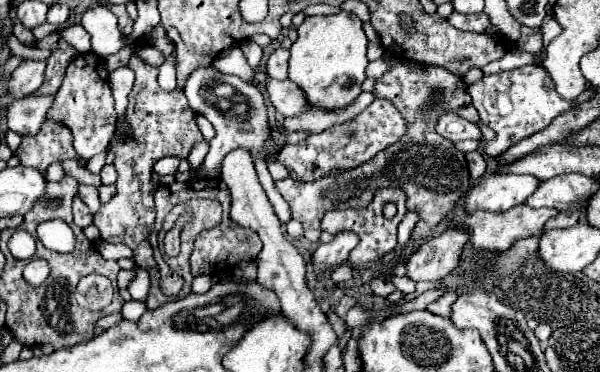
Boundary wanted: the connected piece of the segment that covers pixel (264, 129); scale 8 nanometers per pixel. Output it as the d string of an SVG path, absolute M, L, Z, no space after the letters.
M210 66L210 68L198 68L196 72L192 72L192 76L186 82L184 92L186 92L186 98L188 98L190 106L200 116L210 120L212 126L216 128L216 136L210 140L210 150L208 150L198 174L204 176L204 178L218 178L220 176L220 162L230 152L230 148L238 148L238 146L248 148L252 152L262 188L266 190L266 196L268 196L270 204L274 206L274 212L278 214L280 222L286 224L290 220L290 208L288 208L286 200L282 200L280 192L276 192L274 180L272 180L272 176L266 168L264 144L272 136L272 126L270 126L268 110L266 110L266 104L264 104L264 98L260 94L260 90L254 84L248 84L244 80L236 80L236 76L224 76L224 74L216 72Z

